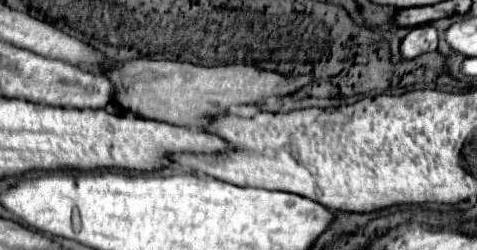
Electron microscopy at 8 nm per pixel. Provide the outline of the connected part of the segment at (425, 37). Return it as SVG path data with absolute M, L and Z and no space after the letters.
M419 25L409 31L409 35L401 41L401 55L405 59L413 59L425 51L435 51L439 41L439 33L433 25Z

